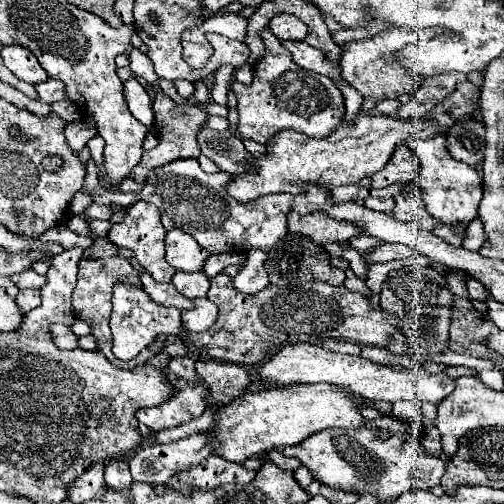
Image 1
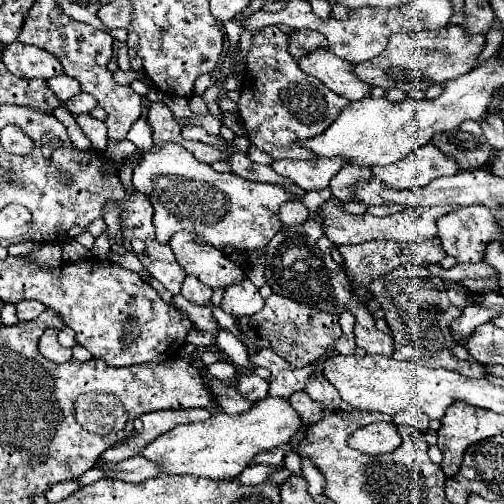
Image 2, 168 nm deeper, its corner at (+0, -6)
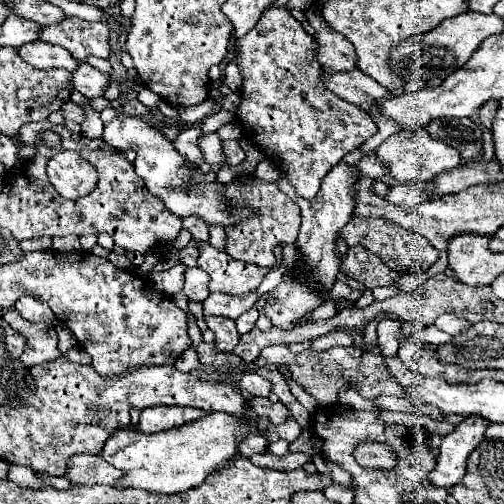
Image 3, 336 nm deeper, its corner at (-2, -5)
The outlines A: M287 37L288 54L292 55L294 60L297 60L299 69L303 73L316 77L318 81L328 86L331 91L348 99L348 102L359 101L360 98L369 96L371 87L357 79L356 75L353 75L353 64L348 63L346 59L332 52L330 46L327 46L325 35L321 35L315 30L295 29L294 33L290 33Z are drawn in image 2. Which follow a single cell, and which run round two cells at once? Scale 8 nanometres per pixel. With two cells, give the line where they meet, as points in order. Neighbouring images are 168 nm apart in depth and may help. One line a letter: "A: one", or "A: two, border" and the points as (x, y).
A: two, border (326, 46), (319, 46), (297, 60)

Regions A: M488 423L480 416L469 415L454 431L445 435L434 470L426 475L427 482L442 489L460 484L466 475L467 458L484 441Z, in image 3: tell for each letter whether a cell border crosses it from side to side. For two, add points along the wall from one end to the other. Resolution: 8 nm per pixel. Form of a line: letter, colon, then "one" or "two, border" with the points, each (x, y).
A: one

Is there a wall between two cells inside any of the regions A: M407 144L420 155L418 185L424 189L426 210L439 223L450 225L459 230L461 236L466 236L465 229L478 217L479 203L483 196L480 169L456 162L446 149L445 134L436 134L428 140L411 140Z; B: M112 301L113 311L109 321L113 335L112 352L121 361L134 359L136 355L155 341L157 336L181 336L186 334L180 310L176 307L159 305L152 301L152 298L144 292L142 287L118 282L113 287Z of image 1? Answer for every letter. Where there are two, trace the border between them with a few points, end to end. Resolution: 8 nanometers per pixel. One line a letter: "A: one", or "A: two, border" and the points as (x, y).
A: one
B: one

